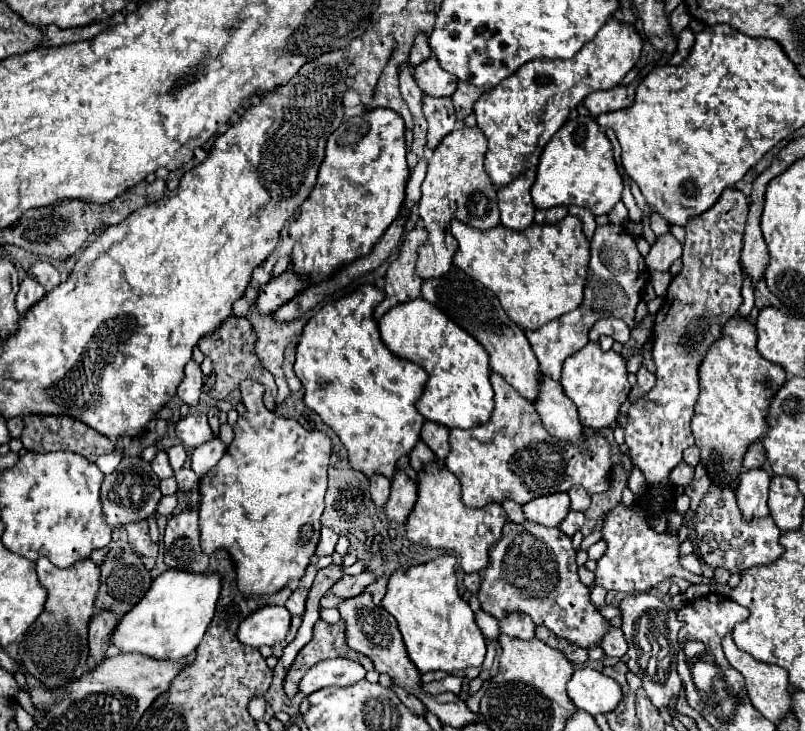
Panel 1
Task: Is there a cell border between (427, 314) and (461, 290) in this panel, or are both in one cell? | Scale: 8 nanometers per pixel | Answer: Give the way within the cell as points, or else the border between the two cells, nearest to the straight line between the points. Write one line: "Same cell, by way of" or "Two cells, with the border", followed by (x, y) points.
Two cells, with the border (421, 297), (437, 306), (448, 318), (451, 318), (462, 330), (471, 334), (471, 337), (474, 337), (481, 344)

